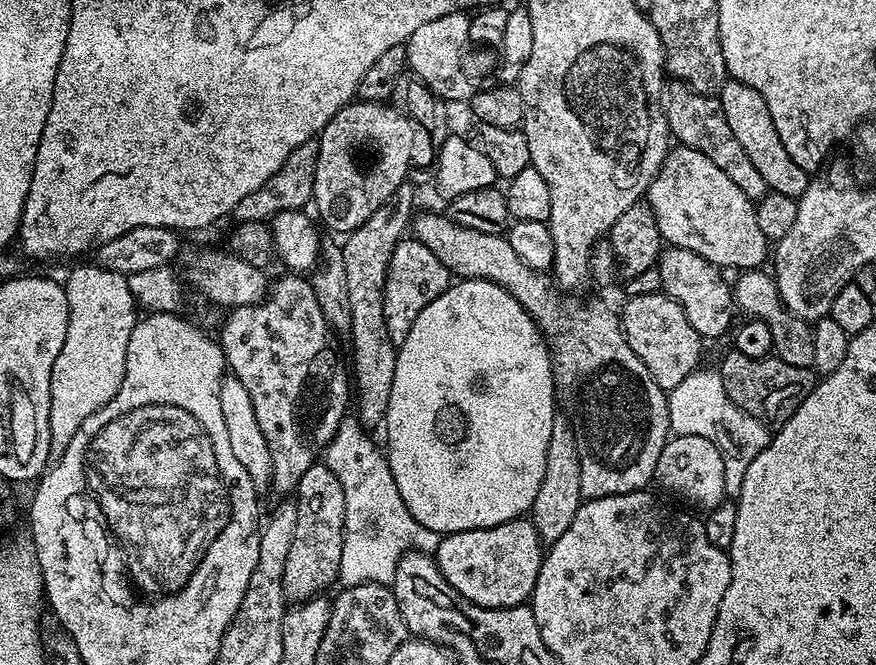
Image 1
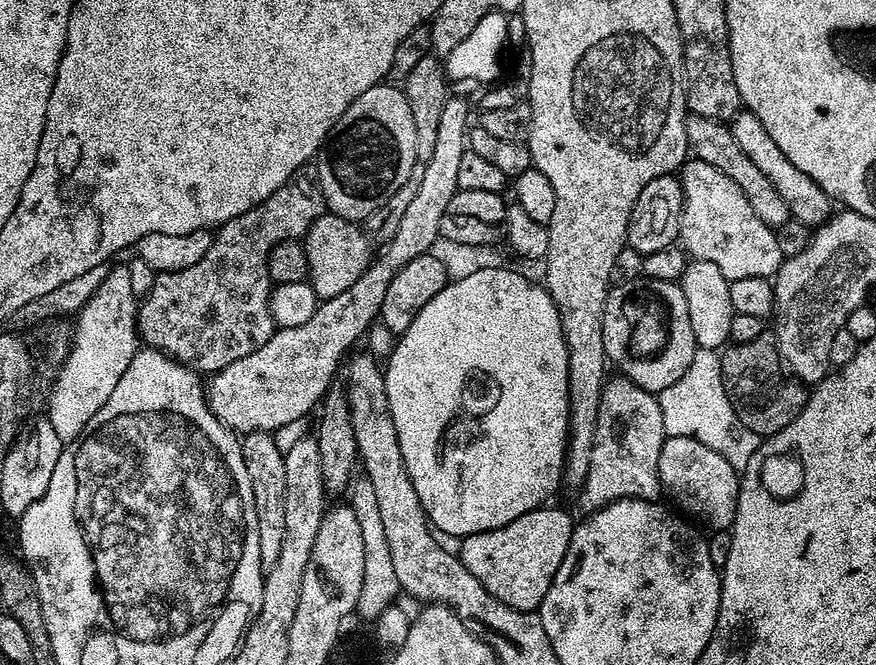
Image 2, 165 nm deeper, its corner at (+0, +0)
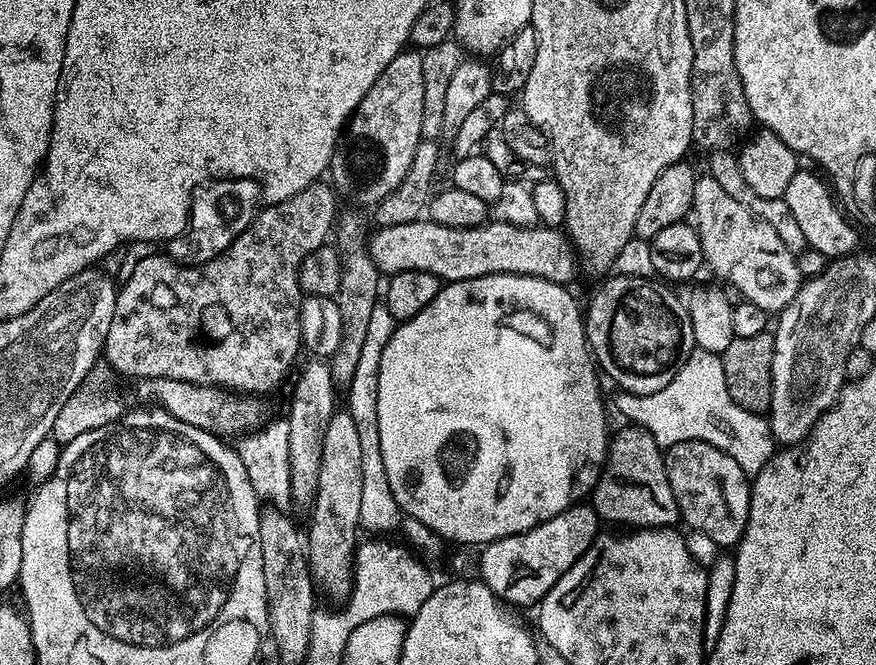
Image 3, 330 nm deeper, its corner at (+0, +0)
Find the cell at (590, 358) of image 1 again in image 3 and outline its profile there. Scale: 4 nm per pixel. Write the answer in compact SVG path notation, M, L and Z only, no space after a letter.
M628 426L611 437L608 459L605 460L600 481L590 493L590 503L601 521L612 524L628 524L633 529L666 528L680 520L678 502L674 490L670 490L670 478L664 465L664 452L647 429Z

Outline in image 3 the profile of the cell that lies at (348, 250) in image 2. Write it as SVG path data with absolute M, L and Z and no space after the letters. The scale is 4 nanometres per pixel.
M427 218L402 222L402 226L377 227L371 233L368 253L381 273L418 270L434 274L442 282L509 272L515 276L541 276L568 286L578 273L576 249L560 228L516 226L499 218L469 228L442 226Z

